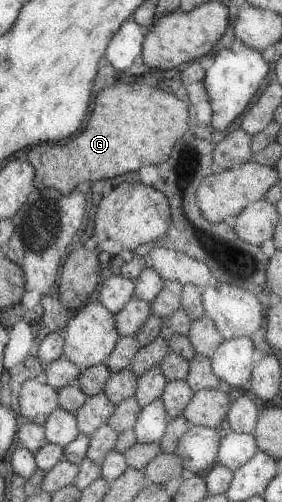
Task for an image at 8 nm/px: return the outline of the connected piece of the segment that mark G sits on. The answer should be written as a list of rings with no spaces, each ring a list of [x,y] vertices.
[[[116,83],[97,92],[87,123],[81,133],[59,143],[33,145],[27,153],[29,165],[34,169],[33,188],[53,188],[67,195],[75,185],[85,181],[109,179],[122,173],[137,171],[143,165],[159,165],[165,161],[176,141],[187,131],[189,118],[187,104],[174,95],[146,85]]]

